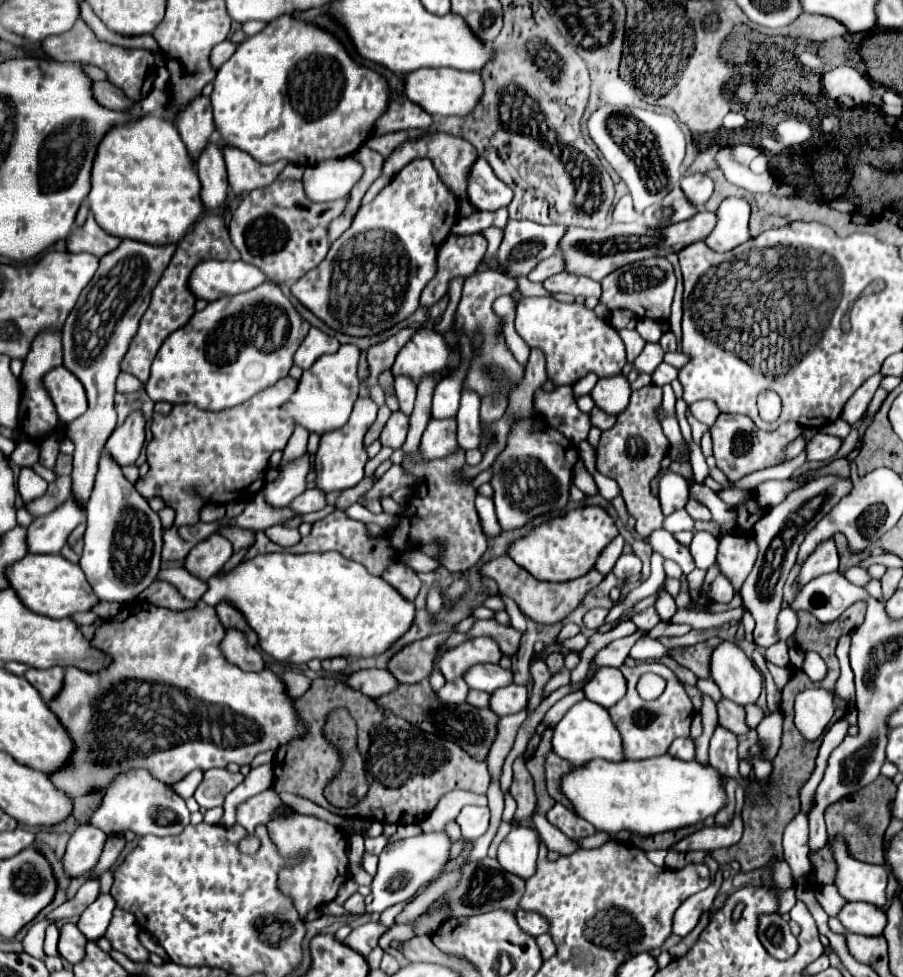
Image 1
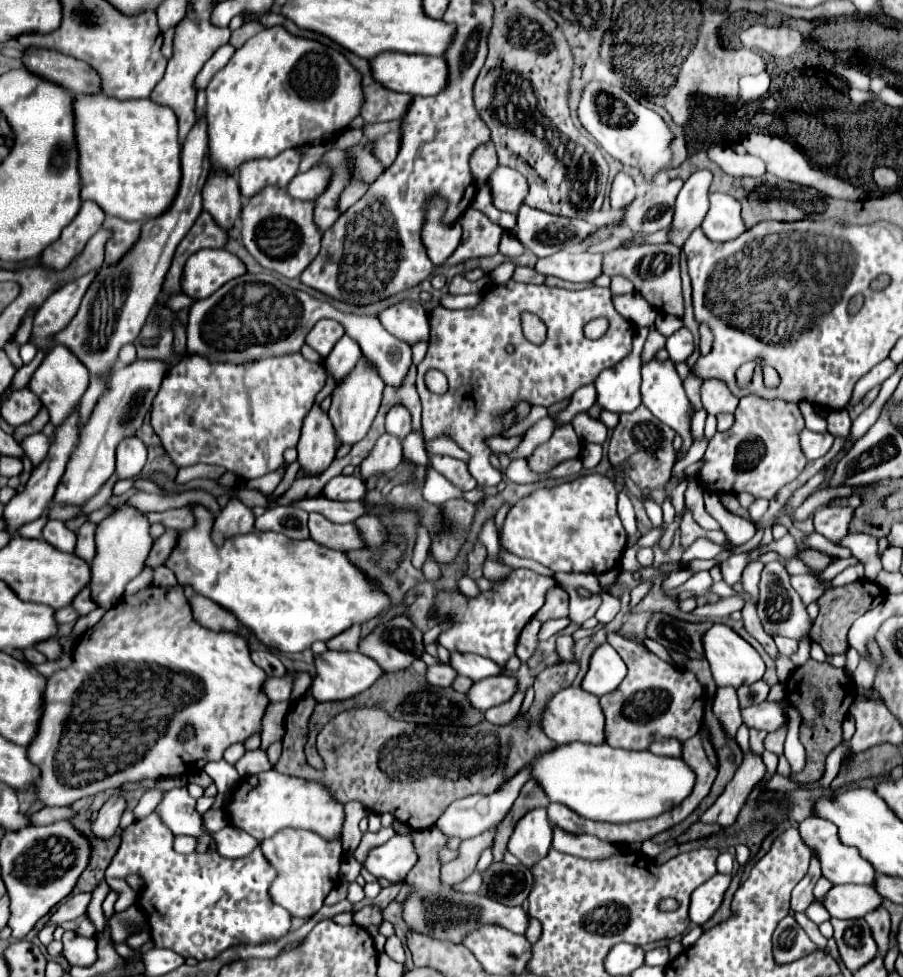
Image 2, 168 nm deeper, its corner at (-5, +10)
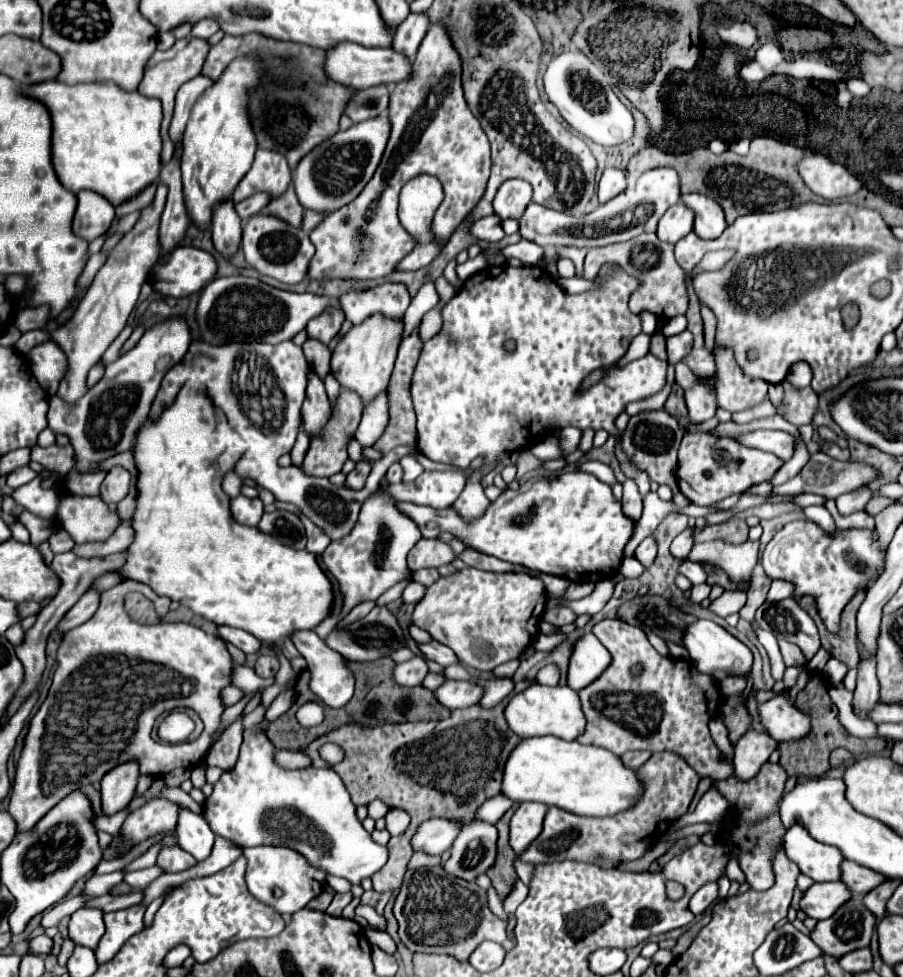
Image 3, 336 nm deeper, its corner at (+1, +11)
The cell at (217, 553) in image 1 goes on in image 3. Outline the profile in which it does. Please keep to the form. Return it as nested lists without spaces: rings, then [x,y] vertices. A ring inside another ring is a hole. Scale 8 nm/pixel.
[[[246,496],[232,498],[232,516],[240,524],[258,526],[262,514],[264,514],[264,504],[260,498],[246,498]]]

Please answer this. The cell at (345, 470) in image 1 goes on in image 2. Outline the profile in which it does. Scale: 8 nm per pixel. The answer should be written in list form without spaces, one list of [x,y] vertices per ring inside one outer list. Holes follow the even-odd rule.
[[[364,359],[356,365],[356,369],[342,383],[336,385],[336,391],[332,393],[332,407],[328,411],[328,417],[332,419],[332,425],[334,425],[334,431],[336,431],[336,437],[340,439],[340,443],[356,445],[360,439],[364,439],[364,435],[368,433],[368,429],[378,413],[382,389],[384,389],[384,383],[382,383],[380,375],[376,373],[376,369],[366,367]]]

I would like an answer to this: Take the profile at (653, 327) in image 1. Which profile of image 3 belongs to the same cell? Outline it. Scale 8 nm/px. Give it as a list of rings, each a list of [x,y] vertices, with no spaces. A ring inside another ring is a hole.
[[[674,316],[674,318],[670,318],[670,320],[666,320],[664,324],[662,324],[662,328],[660,328],[660,332],[664,334],[664,336],[674,336],[674,334],[680,334],[680,332],[684,332],[686,330],[686,316]]]

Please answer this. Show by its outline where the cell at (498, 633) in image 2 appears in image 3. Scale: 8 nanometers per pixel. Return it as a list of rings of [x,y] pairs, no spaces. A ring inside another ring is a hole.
[[[462,568],[454,572],[452,576],[436,580],[426,596],[416,604],[412,622],[426,630],[436,642],[442,642],[450,650],[454,650],[456,658],[470,668],[476,668],[480,672],[490,672],[496,666],[518,660],[520,654],[534,642],[534,638],[540,632],[540,620],[546,610],[546,588],[540,578],[534,578],[526,572],[484,572],[478,568]]]

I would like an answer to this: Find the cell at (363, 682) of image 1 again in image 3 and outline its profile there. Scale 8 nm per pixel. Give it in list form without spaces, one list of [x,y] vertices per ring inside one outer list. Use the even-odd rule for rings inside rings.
[[[298,630],[298,634],[294,634],[292,638],[296,650],[306,658],[308,662],[308,670],[312,674],[312,680],[310,680],[310,690],[330,708],[342,708],[346,702],[350,702],[352,694],[354,694],[354,676],[352,672],[348,670],[344,658],[334,652],[332,648],[328,648],[324,644],[324,640],[318,638],[316,632],[312,630]]]

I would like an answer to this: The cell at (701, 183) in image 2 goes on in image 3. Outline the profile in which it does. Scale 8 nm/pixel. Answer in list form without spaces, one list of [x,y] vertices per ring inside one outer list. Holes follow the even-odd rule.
[[[678,202],[676,206],[672,206],[658,222],[658,238],[662,242],[670,242],[676,244],[678,240],[682,240],[688,232],[692,232],[692,224],[694,224],[694,212],[690,208],[686,208],[682,202]]]

